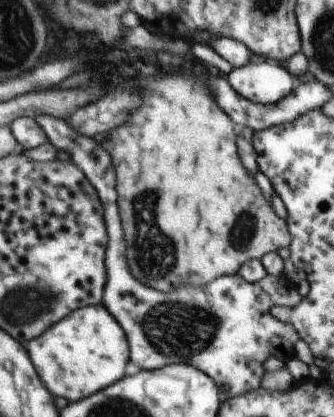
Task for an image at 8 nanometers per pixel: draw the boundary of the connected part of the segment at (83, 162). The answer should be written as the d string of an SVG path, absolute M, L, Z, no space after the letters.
M38 116L36 122L48 134L50 143L58 150L69 153L69 158L88 177L103 202L104 221L109 241L105 250L107 281L102 302L108 312L118 320L118 324L124 328L126 338L130 342L130 360L140 368L140 371L159 369L174 363L190 365L206 373L217 384L222 398L231 399L261 387L261 380L266 374L264 362L271 356L280 358L284 363L296 357L293 352L294 344L299 340L297 330L292 325L274 318L271 313L272 307L297 307L302 302L303 296L298 293L295 284L288 277L284 274L278 276L267 274L262 280L249 283L238 274L221 276L216 282L208 284L206 288L182 286L168 294L156 292L156 290L140 284L136 278L132 278L132 274L126 266L126 258L124 258L126 246L124 246L121 216L117 205L117 176L114 166L112 166L112 160L110 160L110 154L94 138L88 138L88 136L68 128L68 124L64 120L58 120L52 116Z

